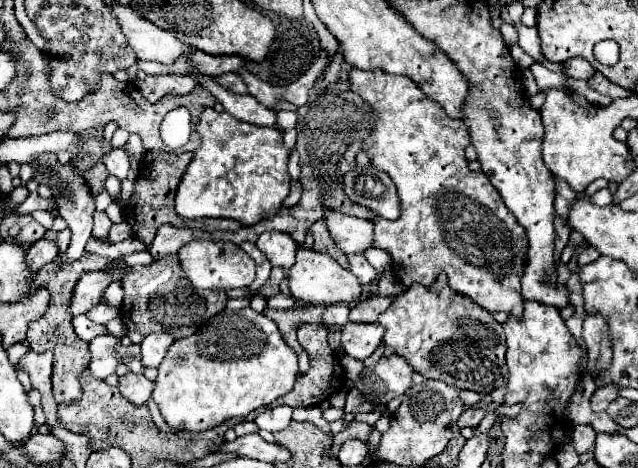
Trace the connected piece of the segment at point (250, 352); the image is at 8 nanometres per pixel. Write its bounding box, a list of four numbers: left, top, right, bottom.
[153,308,297,430]

